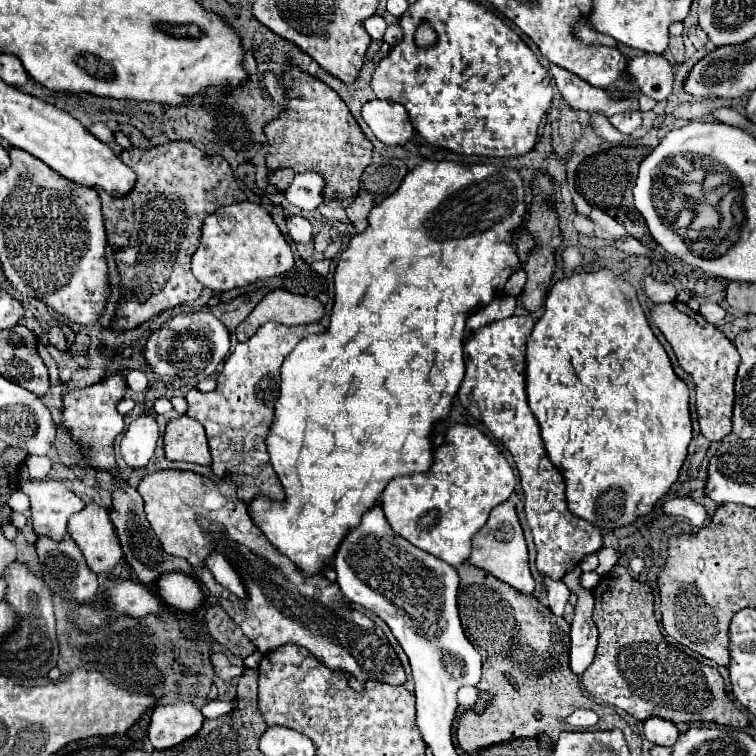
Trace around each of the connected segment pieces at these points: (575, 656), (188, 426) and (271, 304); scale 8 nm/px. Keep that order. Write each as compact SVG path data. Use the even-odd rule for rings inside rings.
M576 566L574 570L570 570L570 574L566 574L562 578L562 582L578 594L578 604L574 610L574 620L572 620L572 646L570 646L570 668L574 674L582 674L596 652L596 642L598 642L598 628L592 620L592 612L594 612L594 596L588 590L582 590L578 586L578 576L582 574L582 570Z
M180 416L168 422L164 434L164 450L166 458L172 462L182 460L202 466L208 466L212 462L204 426L190 416Z
M270 290L250 316L236 328L238 342L246 342L262 324L278 322L284 326L318 322L324 316L324 306L310 296L298 296L288 290Z

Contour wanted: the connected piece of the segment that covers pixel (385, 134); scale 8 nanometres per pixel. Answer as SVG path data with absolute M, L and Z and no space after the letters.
M374 98L362 108L362 118L386 146L402 146L414 138L414 126L400 104Z

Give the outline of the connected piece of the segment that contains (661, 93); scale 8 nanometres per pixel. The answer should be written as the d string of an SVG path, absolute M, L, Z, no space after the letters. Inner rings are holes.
M636 56L628 62L628 74L636 80L642 94L658 102L668 98L672 92L674 70L664 56Z

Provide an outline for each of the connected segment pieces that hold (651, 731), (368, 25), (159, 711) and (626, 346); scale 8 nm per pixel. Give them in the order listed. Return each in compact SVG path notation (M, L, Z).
M648 718L644 722L644 738L650 740L652 744L662 744L662 746L672 746L678 738L678 728L662 718Z
M374 14L374 16L370 16L370 18L364 22L364 28L366 28L366 32L372 36L374 42L380 42L382 36L384 36L384 32L386 32L386 20L384 20L382 16Z
M188 702L160 704L152 712L148 738L154 750L166 750L182 744L202 728L202 712Z
M608 268L590 270L590 272L576 272L568 278L558 280L552 290L546 296L544 302L544 314L536 322L532 336L528 338L528 350L526 350L526 394L528 404L540 422L542 438L546 452L552 460L552 464L562 472L566 482L566 500L570 506L570 512L600 526L600 528L618 528L624 524L634 522L638 516L648 514L654 504L668 492L668 488L676 482L678 470L686 458L688 444L692 440L692 422L690 422L690 410L688 410L688 388L672 370L670 358L658 338L654 336L640 304L636 298L634 286L626 280L614 274Z

